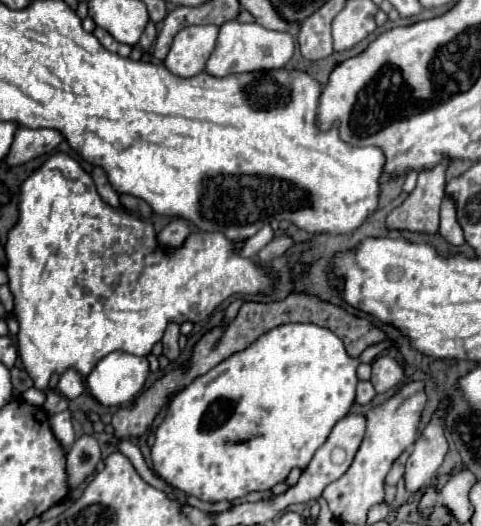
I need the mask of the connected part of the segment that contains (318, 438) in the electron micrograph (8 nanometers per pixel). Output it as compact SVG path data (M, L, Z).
M284 324L268 330L252 346L228 356L174 396L152 446L154 472L170 486L204 502L234 500L250 492L270 490L284 482L292 468L308 466L334 424L350 412L356 402L358 364L328 328Z

